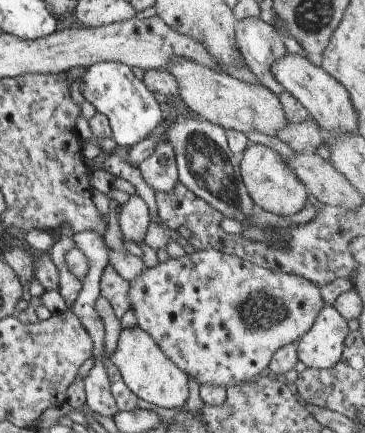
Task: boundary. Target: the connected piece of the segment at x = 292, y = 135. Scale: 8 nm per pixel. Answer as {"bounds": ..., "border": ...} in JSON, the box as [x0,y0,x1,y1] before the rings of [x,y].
{"bounds":[275,118,321,153],"border":[[[308,118],[305,122],[286,122],[275,137],[295,153],[314,153],[321,145],[321,132],[317,124]]]}

